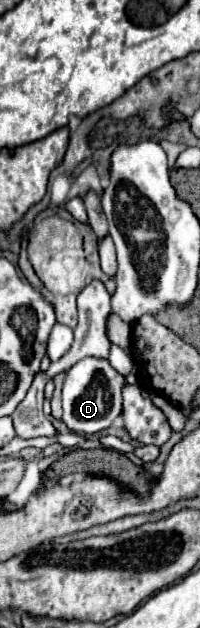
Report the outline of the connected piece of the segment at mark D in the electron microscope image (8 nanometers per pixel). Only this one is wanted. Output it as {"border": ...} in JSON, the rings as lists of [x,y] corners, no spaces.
{"border":[[[84,357],[80,363],[72,365],[64,373],[64,387],[62,387],[62,423],[68,431],[78,435],[96,435],[108,429],[122,413],[122,387],[126,377],[120,375],[108,359]]]}

